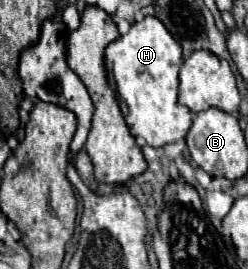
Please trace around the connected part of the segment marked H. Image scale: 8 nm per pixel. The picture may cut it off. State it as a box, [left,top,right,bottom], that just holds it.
[105,17,193,147]

